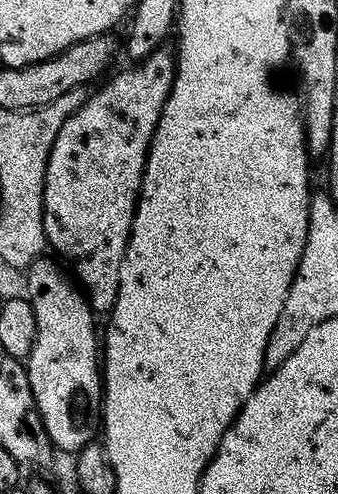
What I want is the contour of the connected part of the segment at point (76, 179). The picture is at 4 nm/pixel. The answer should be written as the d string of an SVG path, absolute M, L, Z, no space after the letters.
M162 48L151 52L145 58L140 59L136 64L129 64L122 74L117 74L106 86L98 85L97 91L90 93L86 97L84 104L77 109L73 115L59 128L59 136L55 136L55 144L51 148L51 156L47 164L45 173L45 241L50 247L53 246L69 261L68 269L75 275L80 289L83 291L89 306L93 309L94 315L105 316L110 313L117 299L117 289L119 288L119 268L123 264L125 249L129 243L129 234L133 231L133 214L137 211L137 200L141 196L141 181L145 171L145 158L149 155L149 145L153 139L155 128L159 124L159 116L169 99L169 93L173 87L173 81L177 75L177 59L174 51Z

